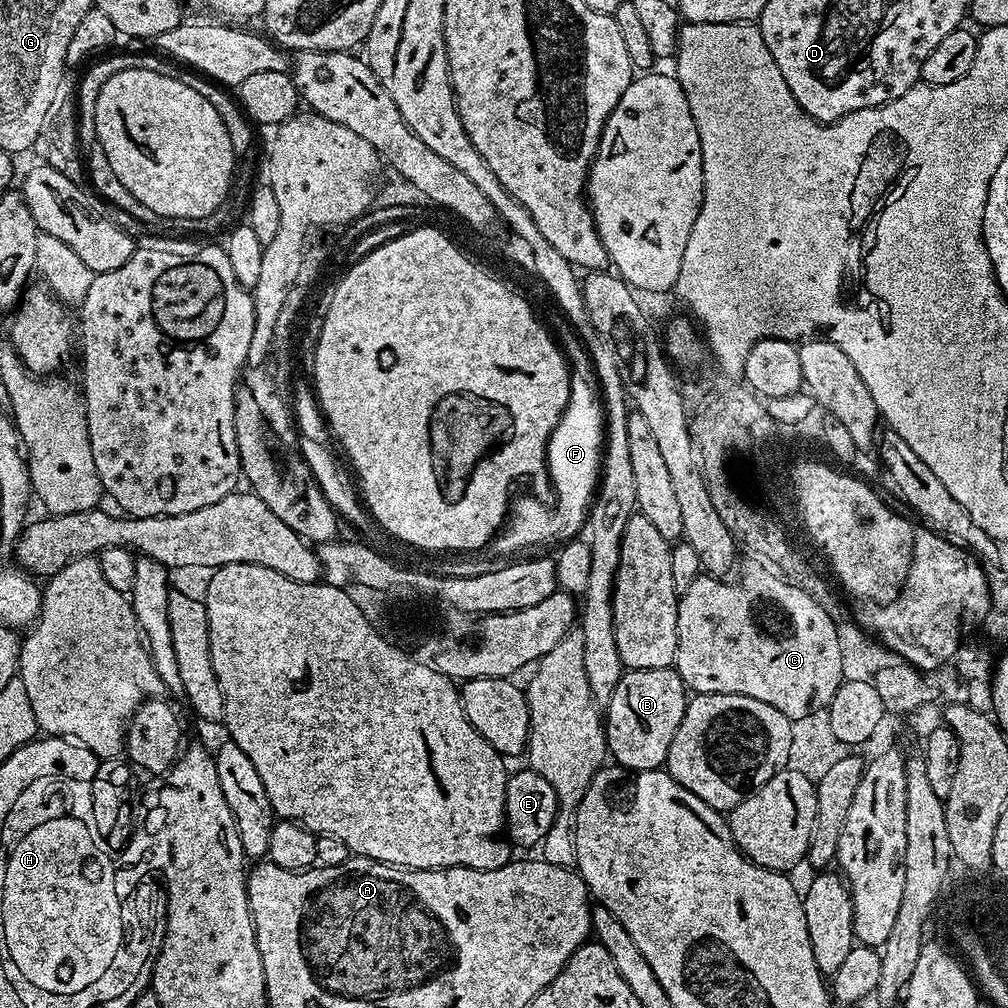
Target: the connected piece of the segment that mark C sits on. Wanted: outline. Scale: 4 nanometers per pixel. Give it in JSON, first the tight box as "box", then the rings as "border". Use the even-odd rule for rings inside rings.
{"box":[674,572,844,721],"border":[[[764,572],[761,576],[748,576],[744,584],[727,584],[727,579],[707,574],[697,576],[676,605],[678,646],[674,667],[684,680],[685,689],[693,693],[721,692],[758,698],[758,702],[782,710],[794,721],[812,711],[827,709],[844,680],[843,650],[835,622],[809,589],[799,588],[791,584],[791,579],[777,575]]]}

